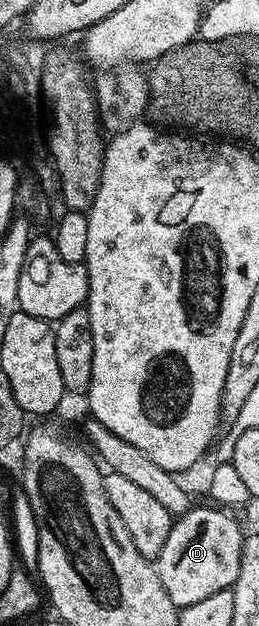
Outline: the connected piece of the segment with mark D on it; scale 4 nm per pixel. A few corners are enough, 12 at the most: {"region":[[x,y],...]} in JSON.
{"region":[[195,505],[156,559],[179,608],[231,589],[243,527]]}

